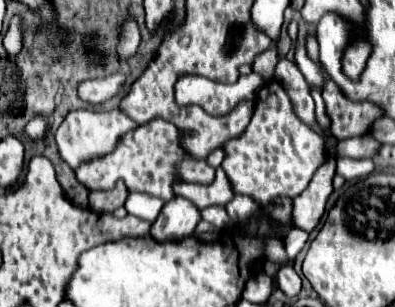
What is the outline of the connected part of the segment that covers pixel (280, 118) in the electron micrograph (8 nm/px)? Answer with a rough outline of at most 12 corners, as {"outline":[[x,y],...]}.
{"outline":[[283,85],[225,142],[233,192],[295,198],[327,160]]}

